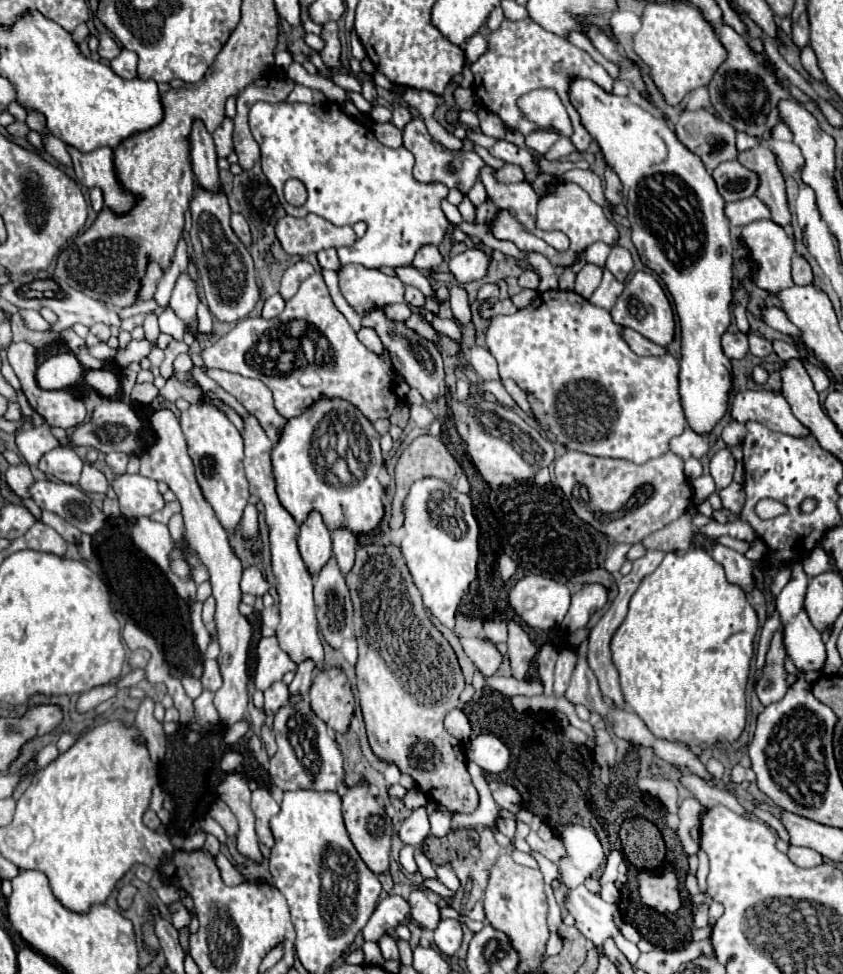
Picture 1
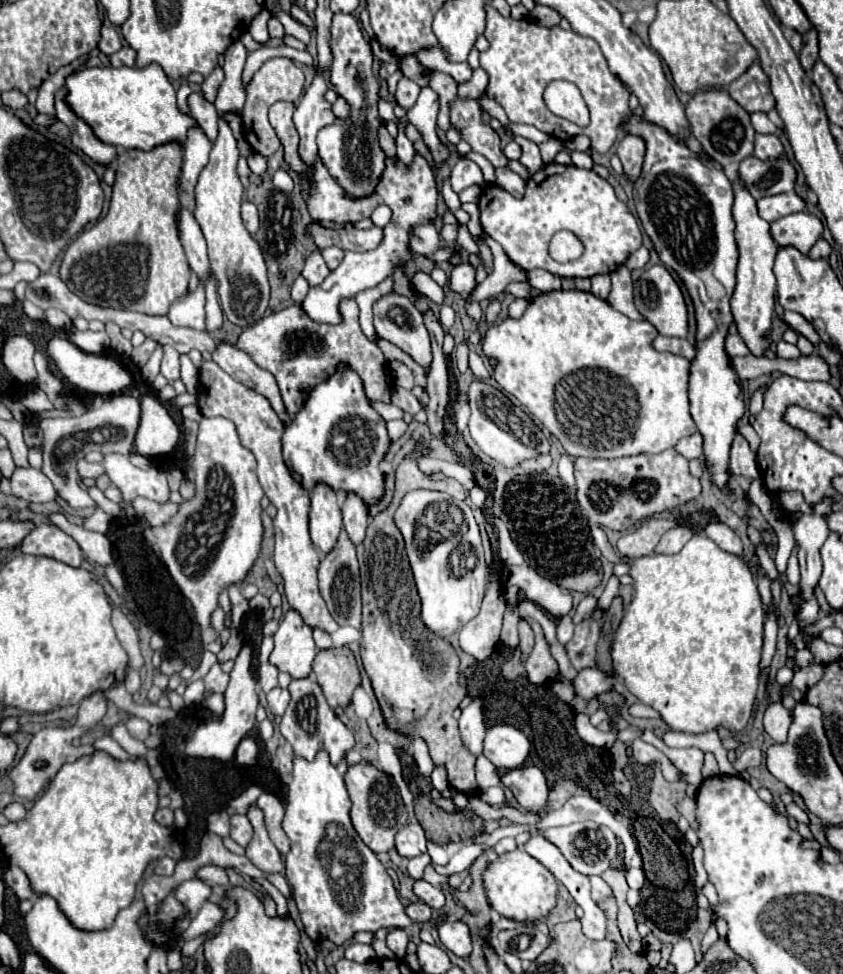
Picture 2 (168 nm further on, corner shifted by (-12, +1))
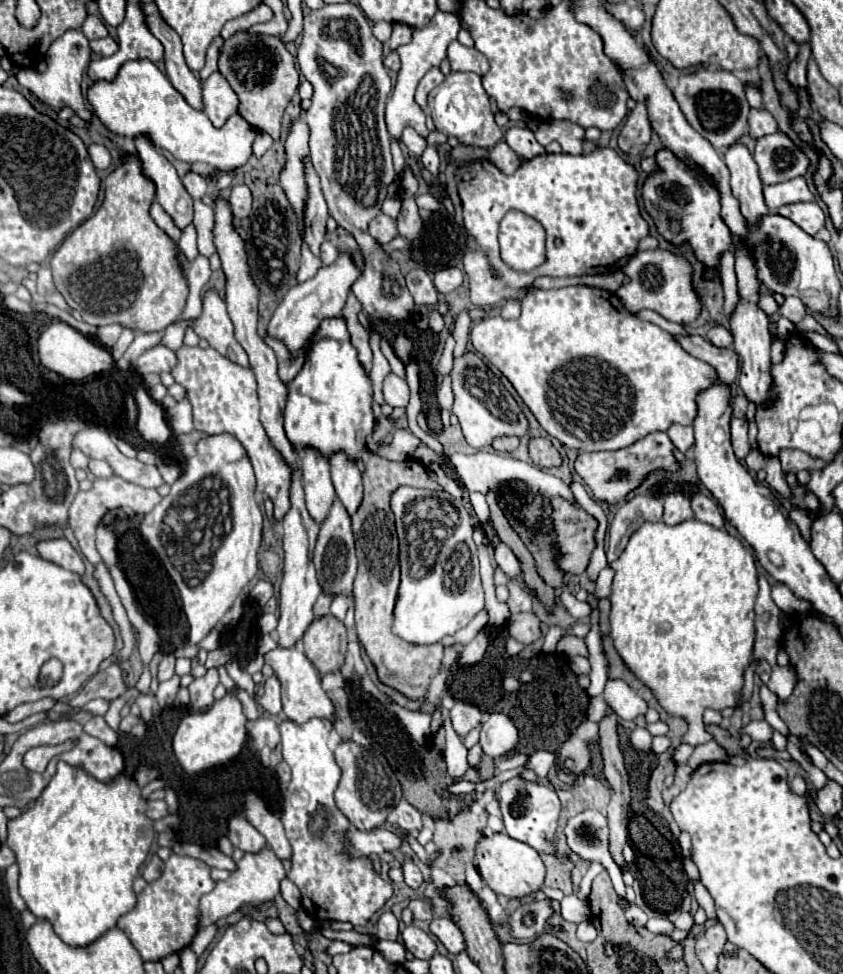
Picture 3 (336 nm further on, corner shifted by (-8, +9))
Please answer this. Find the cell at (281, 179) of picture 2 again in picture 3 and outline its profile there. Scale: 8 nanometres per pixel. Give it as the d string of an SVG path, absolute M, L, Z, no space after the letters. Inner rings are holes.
M238 32L228 38L222 46L218 60L220 74L228 80L232 90L238 94L240 106L238 114L258 132L266 132L274 142L280 140L282 114L294 92L298 90L298 70L294 56L286 50L276 36L256 36L248 32Z

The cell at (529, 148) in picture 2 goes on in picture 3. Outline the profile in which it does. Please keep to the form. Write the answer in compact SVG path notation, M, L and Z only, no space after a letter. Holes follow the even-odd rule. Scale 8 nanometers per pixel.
M556 120L556 122L544 122L536 130L536 140L546 146L552 140L560 142L564 154L582 154L582 140L584 140L584 130L578 124L566 122L566 120Z

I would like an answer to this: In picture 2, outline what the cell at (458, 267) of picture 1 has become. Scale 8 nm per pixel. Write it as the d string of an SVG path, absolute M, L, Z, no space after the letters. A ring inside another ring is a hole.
M460 264L452 270L450 274L450 282L448 282L448 288L456 294L468 294L472 288L474 288L474 274L476 270L470 266L470 264Z

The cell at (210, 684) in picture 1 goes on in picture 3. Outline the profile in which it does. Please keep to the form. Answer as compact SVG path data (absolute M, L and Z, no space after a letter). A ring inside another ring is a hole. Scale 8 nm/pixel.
M210 668L202 678L194 678L194 682L188 686L190 690L190 706L194 710L206 710L210 704L214 704L214 688L218 686L218 670Z

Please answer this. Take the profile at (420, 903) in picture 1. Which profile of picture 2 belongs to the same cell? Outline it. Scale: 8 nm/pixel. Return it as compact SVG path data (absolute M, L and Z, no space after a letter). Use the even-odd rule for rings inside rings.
M416 880L414 882L414 894L422 902L426 902L430 908L434 908L434 910L440 910L444 906L444 894L442 894L442 890L436 888L436 886L432 886L432 884L428 884L426 880Z

